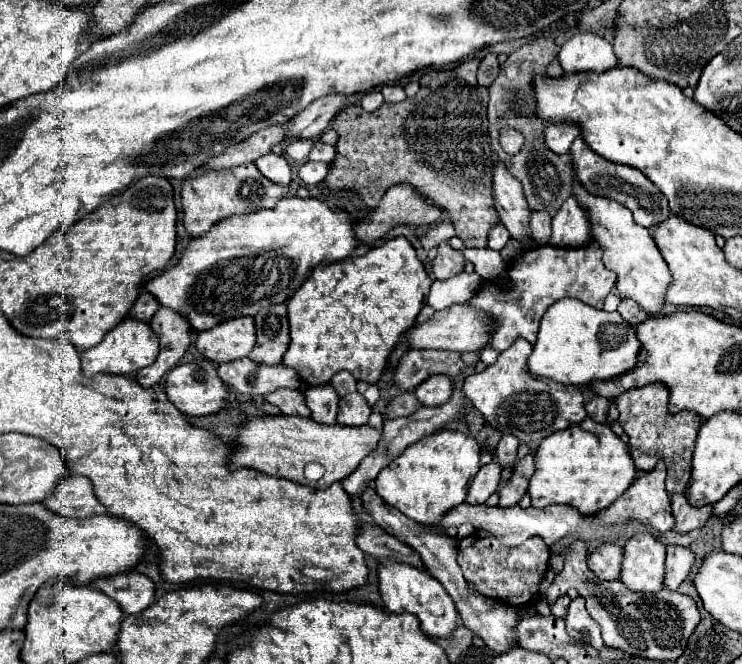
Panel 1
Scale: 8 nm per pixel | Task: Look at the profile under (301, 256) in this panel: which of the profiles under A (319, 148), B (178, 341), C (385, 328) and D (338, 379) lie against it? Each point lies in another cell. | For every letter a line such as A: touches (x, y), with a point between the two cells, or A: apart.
A: apart
B: touches (179, 313)
C: touches (311, 273)
D: apart

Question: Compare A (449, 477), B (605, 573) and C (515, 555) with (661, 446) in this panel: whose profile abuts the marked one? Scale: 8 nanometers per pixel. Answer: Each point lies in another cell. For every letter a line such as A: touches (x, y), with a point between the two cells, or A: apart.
A: apart
B: apart
C: apart

